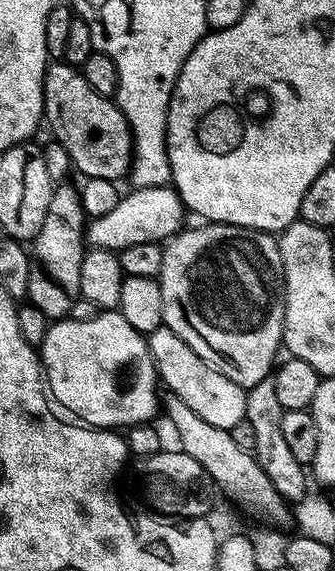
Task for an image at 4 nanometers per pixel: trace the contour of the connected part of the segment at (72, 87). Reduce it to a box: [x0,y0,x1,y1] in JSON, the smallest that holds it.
[42,61,134,180]

